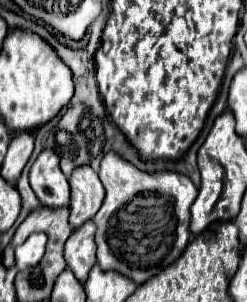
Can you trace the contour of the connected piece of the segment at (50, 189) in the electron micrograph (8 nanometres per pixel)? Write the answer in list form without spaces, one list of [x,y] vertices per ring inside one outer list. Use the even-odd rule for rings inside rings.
[[[44,149],[30,169],[30,185],[46,207],[64,207],[70,201],[70,185],[58,163],[58,155],[52,149]]]

